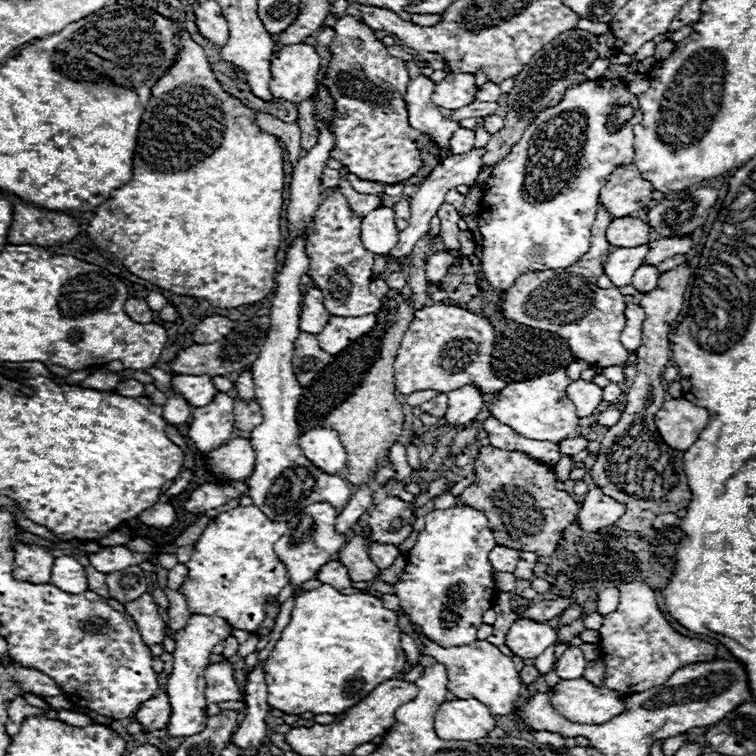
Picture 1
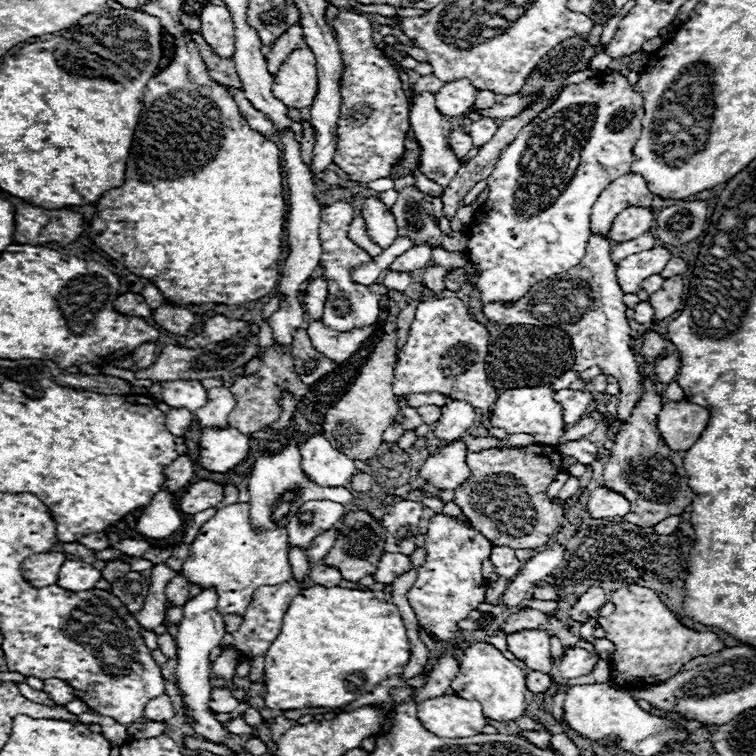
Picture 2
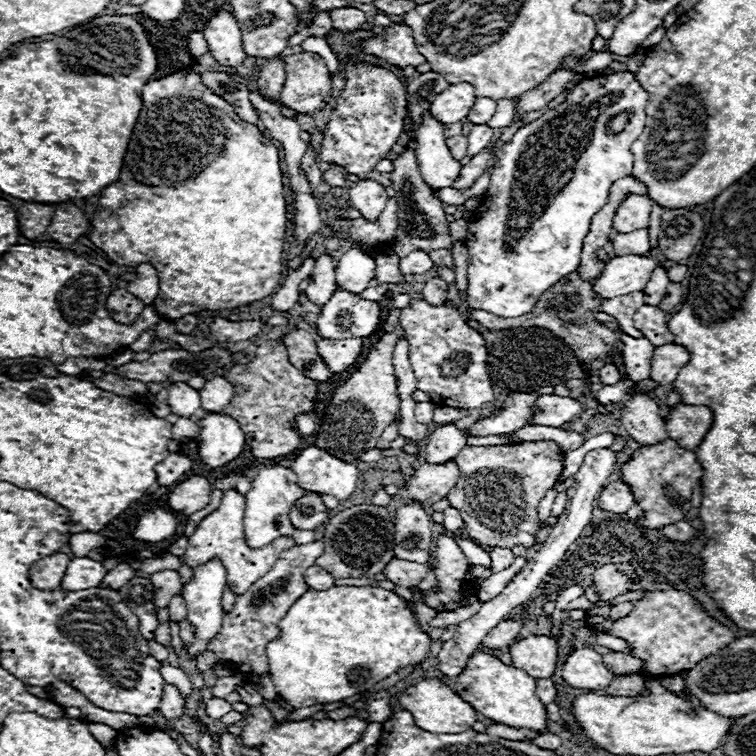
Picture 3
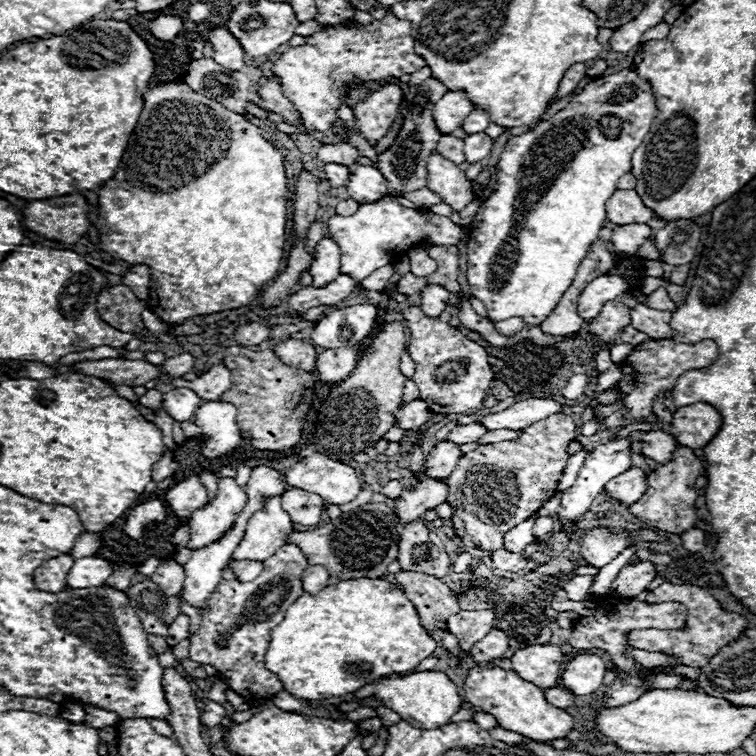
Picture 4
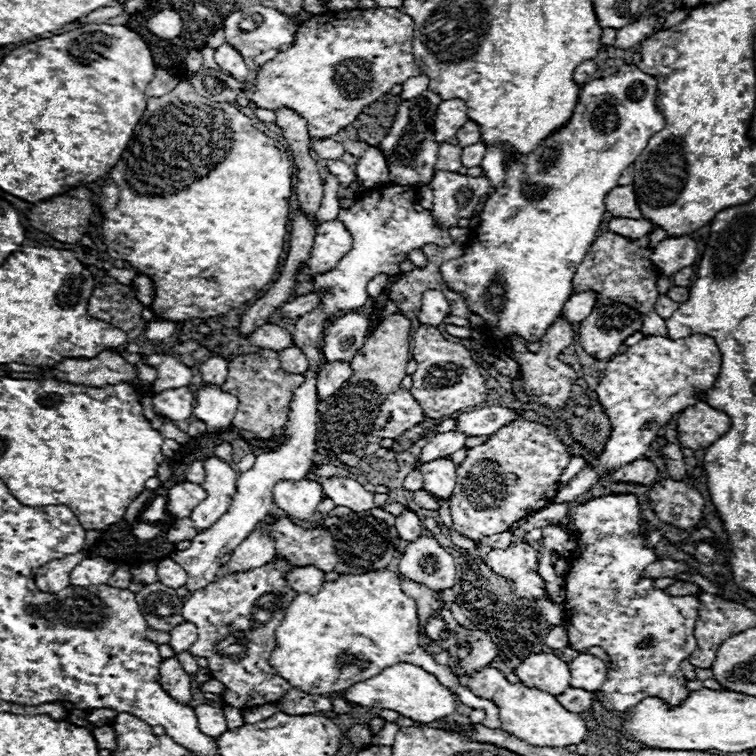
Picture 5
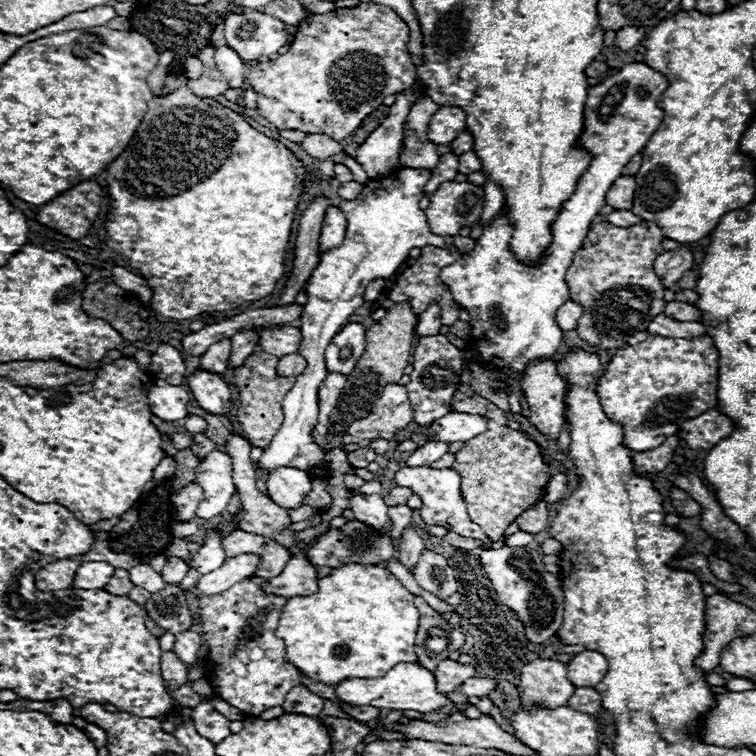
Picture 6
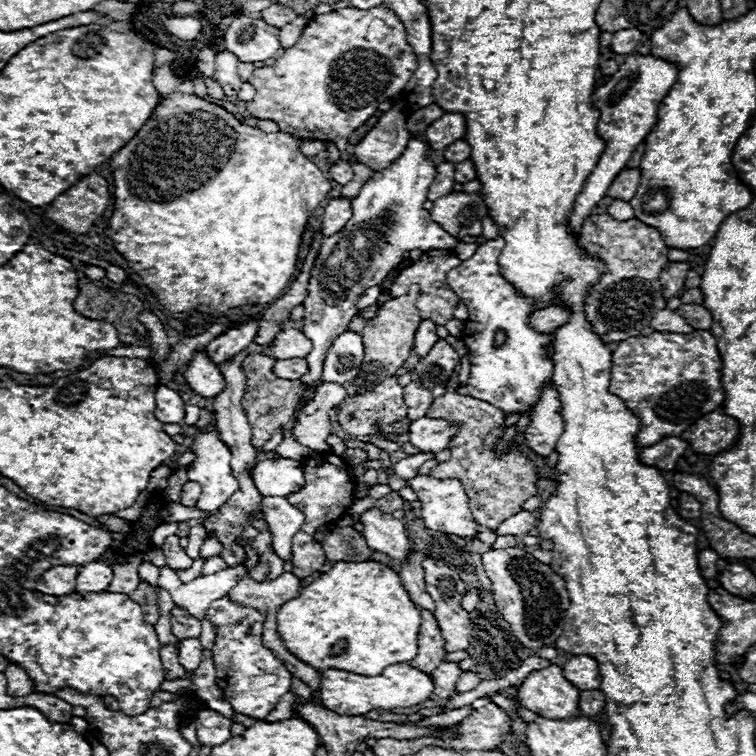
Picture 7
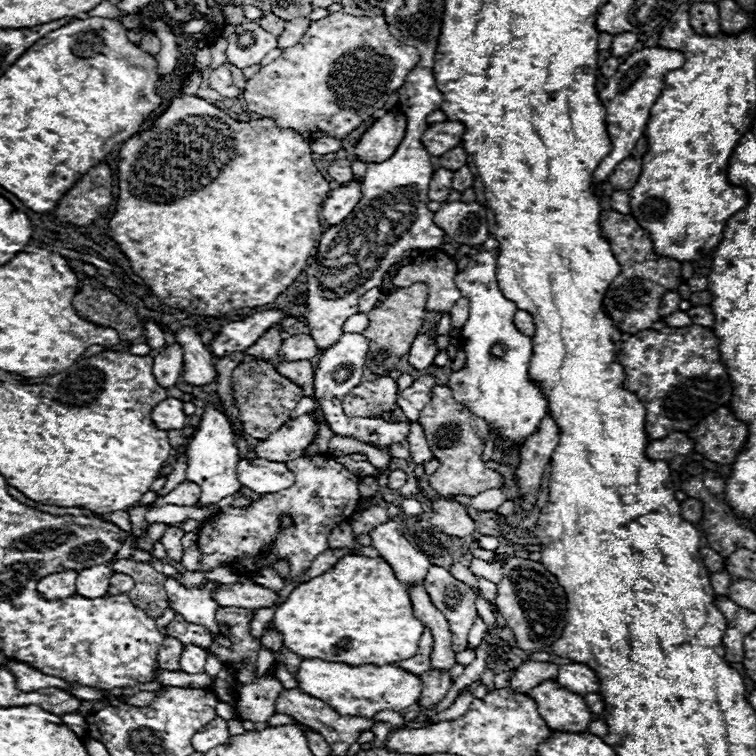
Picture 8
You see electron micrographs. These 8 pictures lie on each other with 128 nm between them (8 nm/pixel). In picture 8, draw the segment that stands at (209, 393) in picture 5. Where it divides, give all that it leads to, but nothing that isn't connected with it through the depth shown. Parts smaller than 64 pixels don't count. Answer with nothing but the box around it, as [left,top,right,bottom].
[176,328,216,386]

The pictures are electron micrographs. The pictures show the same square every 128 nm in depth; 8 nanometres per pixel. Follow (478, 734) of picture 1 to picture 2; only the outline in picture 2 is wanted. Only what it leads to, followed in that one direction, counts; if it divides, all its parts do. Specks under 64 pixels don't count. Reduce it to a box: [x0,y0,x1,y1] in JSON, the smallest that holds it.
[418,696,488,738]

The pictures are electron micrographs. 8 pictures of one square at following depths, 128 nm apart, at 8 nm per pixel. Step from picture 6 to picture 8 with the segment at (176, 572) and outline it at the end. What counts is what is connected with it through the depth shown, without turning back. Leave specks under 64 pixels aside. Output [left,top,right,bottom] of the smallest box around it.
[162,526,184,562]

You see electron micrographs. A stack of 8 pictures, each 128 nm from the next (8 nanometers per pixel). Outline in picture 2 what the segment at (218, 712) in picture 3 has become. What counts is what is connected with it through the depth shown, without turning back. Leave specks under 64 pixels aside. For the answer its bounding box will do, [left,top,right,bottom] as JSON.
[210,688,238,712]

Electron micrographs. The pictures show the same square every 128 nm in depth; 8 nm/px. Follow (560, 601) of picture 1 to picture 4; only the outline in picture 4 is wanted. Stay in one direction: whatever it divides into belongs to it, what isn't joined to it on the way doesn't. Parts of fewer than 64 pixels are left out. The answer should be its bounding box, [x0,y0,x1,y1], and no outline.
[472,630,510,664]

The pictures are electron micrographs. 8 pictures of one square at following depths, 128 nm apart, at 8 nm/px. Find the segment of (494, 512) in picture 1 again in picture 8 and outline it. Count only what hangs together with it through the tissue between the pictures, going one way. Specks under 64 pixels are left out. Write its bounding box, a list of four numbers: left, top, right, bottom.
[418,386,504,496]

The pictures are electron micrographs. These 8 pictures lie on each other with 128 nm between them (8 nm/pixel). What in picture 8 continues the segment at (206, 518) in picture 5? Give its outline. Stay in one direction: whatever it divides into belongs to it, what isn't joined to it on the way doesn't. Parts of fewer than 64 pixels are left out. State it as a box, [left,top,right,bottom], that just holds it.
[186,406,242,506]

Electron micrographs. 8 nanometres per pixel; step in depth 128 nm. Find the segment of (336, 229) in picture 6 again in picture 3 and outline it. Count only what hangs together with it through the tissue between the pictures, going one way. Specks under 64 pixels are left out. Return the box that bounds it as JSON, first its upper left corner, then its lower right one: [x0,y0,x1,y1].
[306,254,336,306]

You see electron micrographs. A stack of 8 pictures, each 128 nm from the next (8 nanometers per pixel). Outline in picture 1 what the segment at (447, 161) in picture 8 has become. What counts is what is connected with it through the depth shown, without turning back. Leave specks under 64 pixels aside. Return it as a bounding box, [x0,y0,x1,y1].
[476,80,502,102]

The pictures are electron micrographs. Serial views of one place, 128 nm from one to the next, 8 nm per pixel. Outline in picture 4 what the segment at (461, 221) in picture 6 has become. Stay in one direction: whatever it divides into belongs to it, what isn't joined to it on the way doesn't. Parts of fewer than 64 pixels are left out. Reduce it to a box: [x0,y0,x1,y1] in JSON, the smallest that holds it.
[426,150,474,212]

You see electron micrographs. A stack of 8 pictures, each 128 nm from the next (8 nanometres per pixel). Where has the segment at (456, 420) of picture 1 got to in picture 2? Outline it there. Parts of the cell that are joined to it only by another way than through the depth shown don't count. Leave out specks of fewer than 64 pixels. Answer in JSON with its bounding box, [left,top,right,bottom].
[436,398,476,442]

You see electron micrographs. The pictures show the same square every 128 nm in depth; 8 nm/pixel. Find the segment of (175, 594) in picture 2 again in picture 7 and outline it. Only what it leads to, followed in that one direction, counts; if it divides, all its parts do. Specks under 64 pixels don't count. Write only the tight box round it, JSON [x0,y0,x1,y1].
[178,638,202,670]

